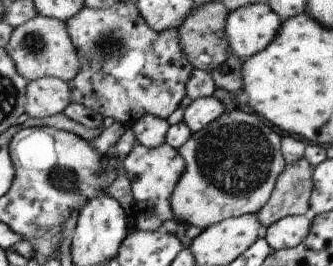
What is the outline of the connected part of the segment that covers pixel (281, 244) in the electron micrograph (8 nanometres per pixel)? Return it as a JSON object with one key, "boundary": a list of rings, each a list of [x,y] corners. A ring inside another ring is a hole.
{"boundary":[[[285,216],[265,230],[265,243],[273,250],[284,250],[299,245],[309,233],[311,221],[308,216]]]}

